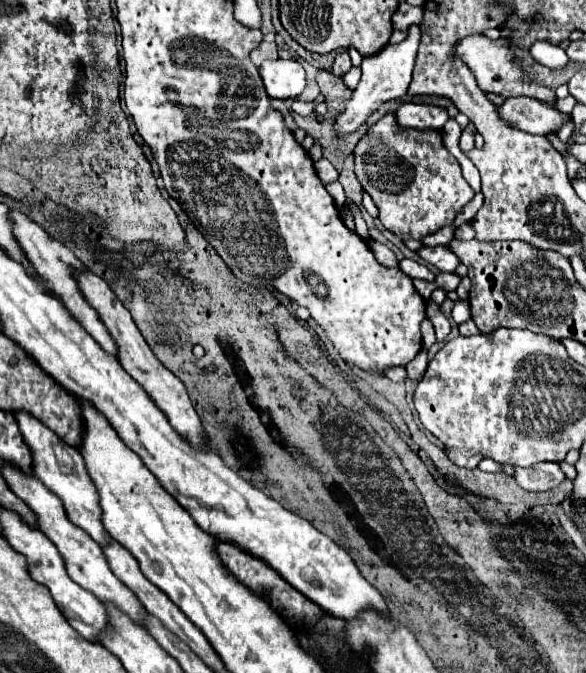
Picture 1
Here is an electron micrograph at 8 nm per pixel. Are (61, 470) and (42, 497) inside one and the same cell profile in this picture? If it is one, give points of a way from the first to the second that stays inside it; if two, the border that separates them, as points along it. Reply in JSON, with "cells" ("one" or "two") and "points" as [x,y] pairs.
{"cells":"two","points":[[35,475],[50,492],[53,492],[62,501],[68,520],[82,528],[83,531],[86,531],[103,547]]}

